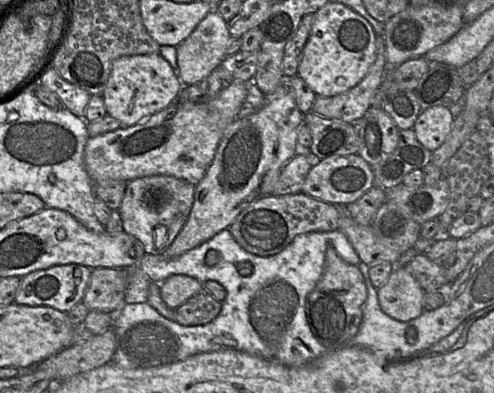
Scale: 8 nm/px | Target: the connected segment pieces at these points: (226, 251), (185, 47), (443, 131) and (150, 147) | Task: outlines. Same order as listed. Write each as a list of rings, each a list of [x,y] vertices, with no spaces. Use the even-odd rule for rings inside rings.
[[[224,229],[199,246],[185,252],[174,259],[167,259],[164,254],[151,255],[145,253],[138,265],[125,270],[127,275],[125,305],[115,314],[113,330],[116,334],[117,345],[111,362],[122,368],[148,368],[182,361],[190,356],[213,352],[223,349],[234,349],[260,356],[289,367],[304,366],[329,351],[313,335],[306,316],[305,304],[307,296],[314,289],[322,276],[325,254],[332,245],[337,254],[347,263],[359,267],[361,261],[348,238],[340,230],[328,232],[308,232],[297,235],[278,254],[262,257],[243,249],[233,238],[229,229]],[[215,250],[221,255],[220,261],[214,266],[205,263],[208,251]],[[249,262],[252,273],[242,276],[238,264]],[[173,275],[186,275],[197,279],[202,284],[208,281],[220,283],[226,290],[219,315],[210,323],[197,326],[183,326],[160,315],[152,306],[147,304],[151,282],[162,283]]]
[[[211,11],[176,47],[179,79],[183,84],[200,83],[225,59],[231,38],[227,23],[217,11]]]
[[[435,106],[423,110],[417,117],[413,131],[417,140],[430,151],[439,148],[449,135],[454,117],[449,108]]]
[[[225,83],[217,98],[202,103],[174,101],[147,120],[113,132],[89,137],[85,166],[94,184],[104,180],[131,180],[167,175],[197,185],[210,167],[225,129],[237,118],[247,96],[248,83]]]

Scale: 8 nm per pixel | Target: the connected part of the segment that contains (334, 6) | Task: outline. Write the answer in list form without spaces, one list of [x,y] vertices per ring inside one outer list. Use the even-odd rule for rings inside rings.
[[[328,1],[314,13],[309,38],[298,66],[299,75],[316,96],[332,97],[356,86],[376,59],[375,31],[363,16],[348,6]]]

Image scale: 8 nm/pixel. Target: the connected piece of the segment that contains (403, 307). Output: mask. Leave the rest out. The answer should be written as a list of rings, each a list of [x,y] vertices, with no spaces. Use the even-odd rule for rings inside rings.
[[[395,267],[377,294],[383,312],[398,321],[407,322],[424,312],[425,291],[404,267]]]

